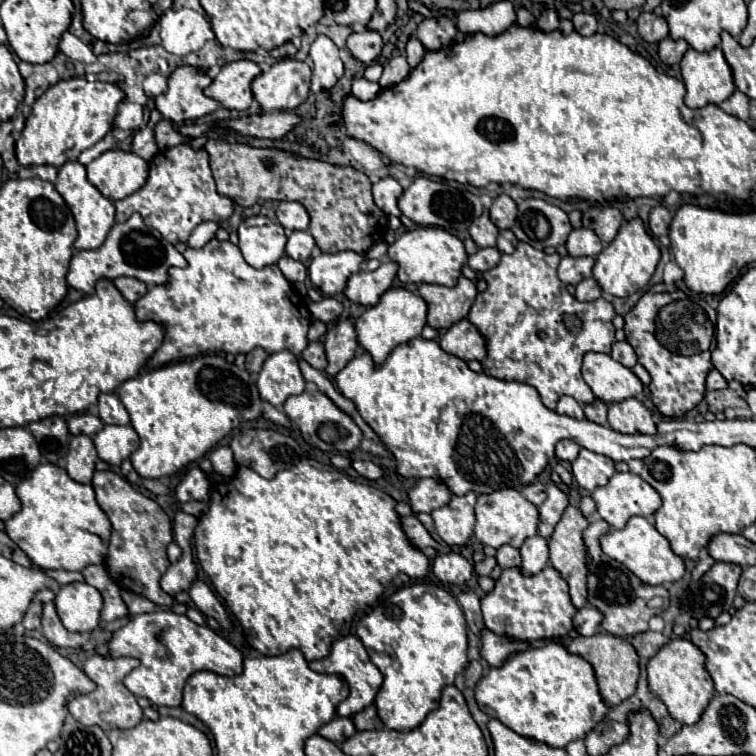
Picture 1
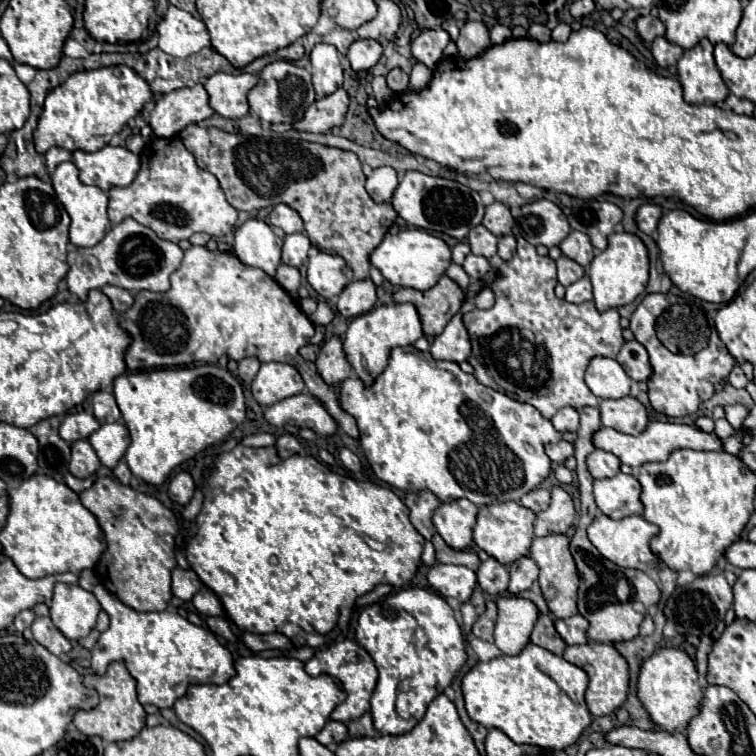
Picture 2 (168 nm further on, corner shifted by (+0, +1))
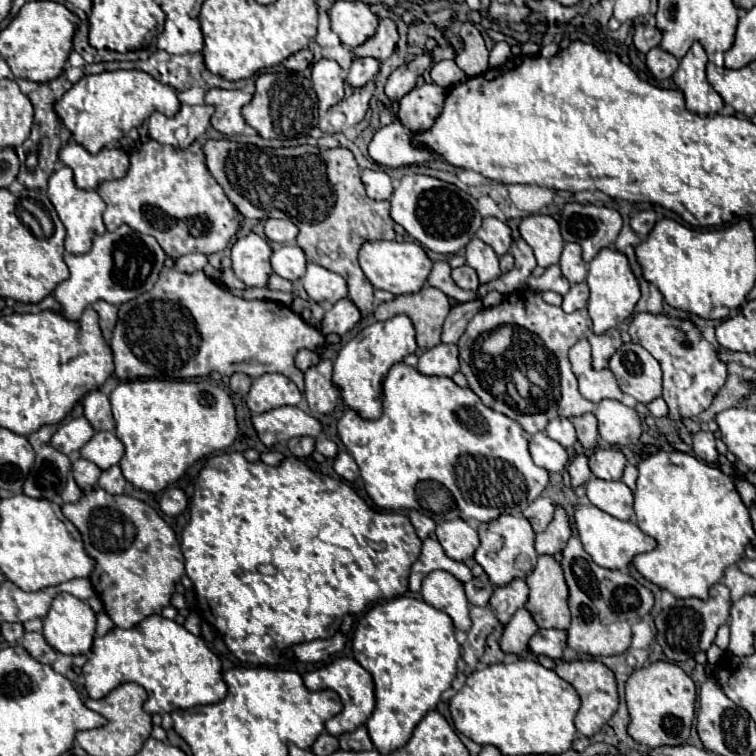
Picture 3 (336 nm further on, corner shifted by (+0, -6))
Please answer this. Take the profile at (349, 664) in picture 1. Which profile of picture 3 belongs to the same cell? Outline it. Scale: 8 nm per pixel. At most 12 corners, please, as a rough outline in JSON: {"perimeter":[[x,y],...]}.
{"perimeter":[[354,660],[306,672],[306,688],[330,688],[342,712],[326,722],[340,736],[374,710],[372,676]]}

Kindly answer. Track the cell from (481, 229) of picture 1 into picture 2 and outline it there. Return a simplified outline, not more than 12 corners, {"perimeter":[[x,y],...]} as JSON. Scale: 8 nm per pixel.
{"perimeter":[[484,225],[468,233],[474,255],[490,259],[496,253],[498,237]]}

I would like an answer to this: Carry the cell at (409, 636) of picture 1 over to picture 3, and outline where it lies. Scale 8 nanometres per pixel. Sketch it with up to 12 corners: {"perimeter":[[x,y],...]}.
{"perimeter":[[400,596],[360,618],[380,754],[410,740],[456,678],[448,614]]}

